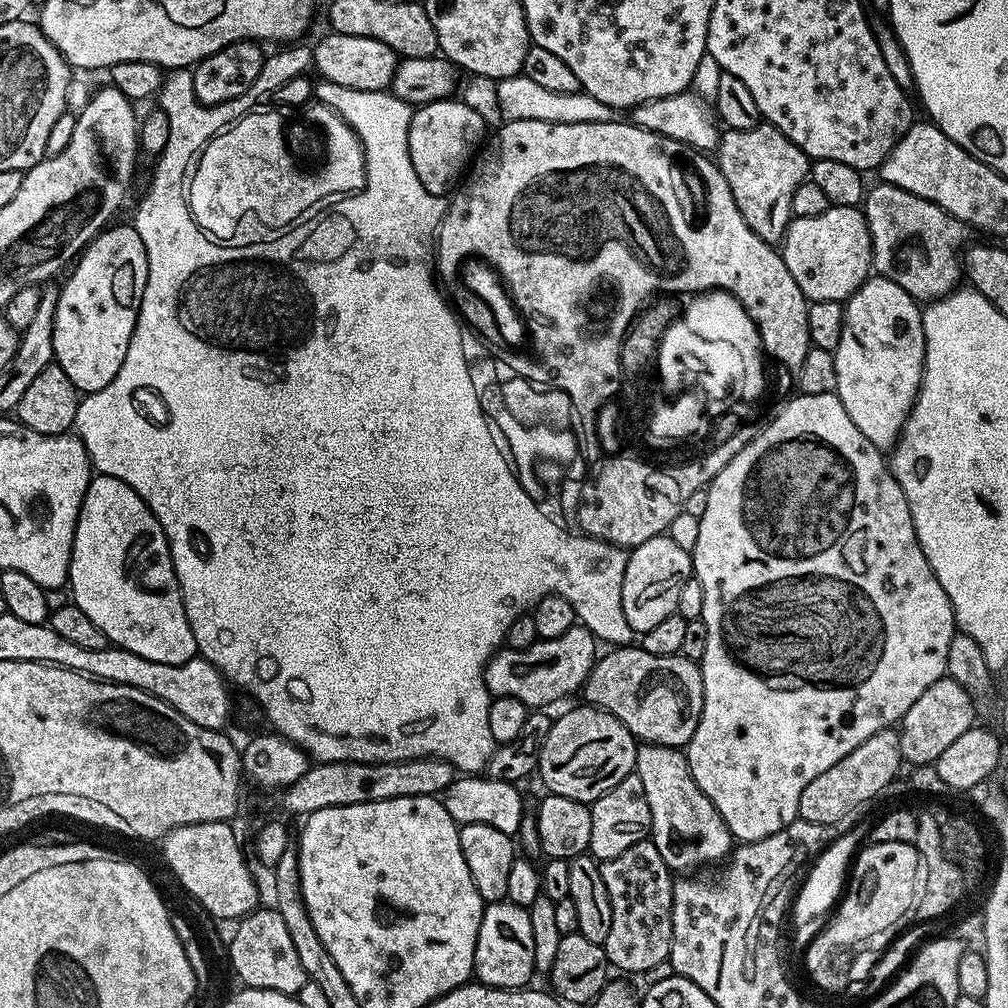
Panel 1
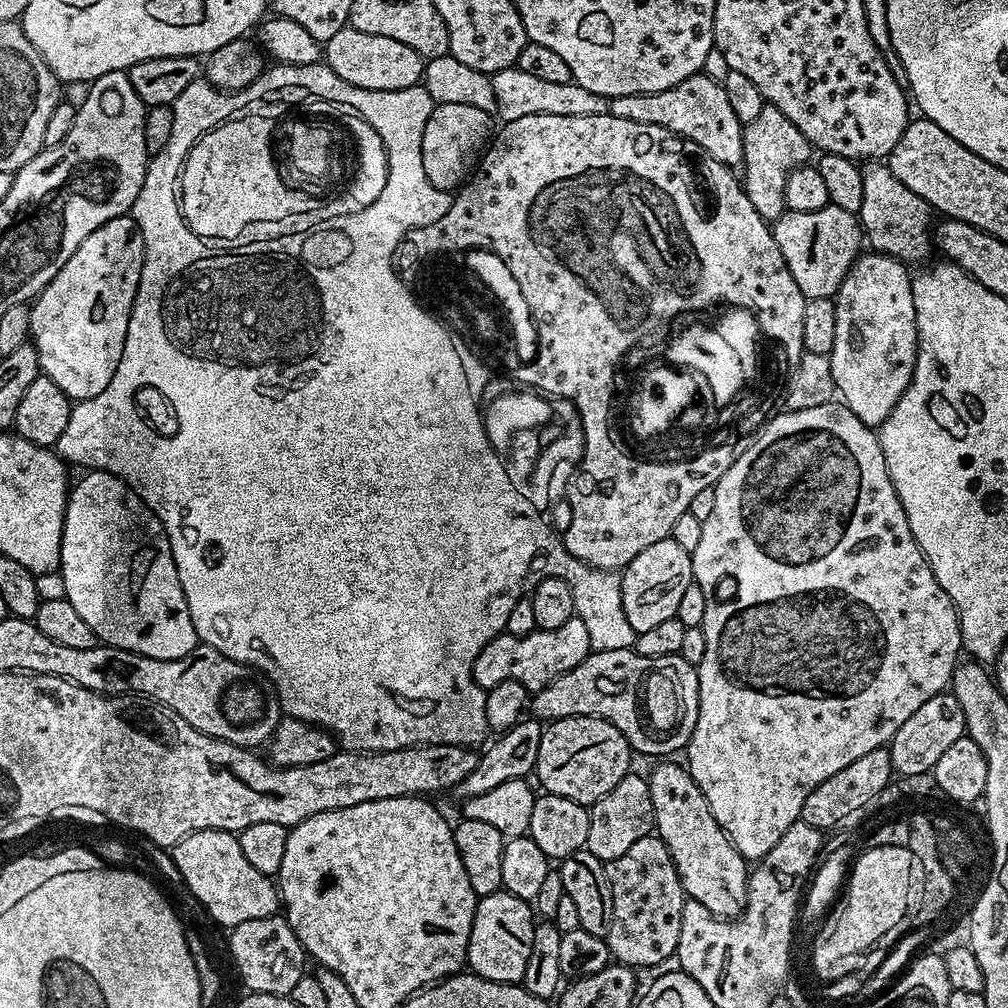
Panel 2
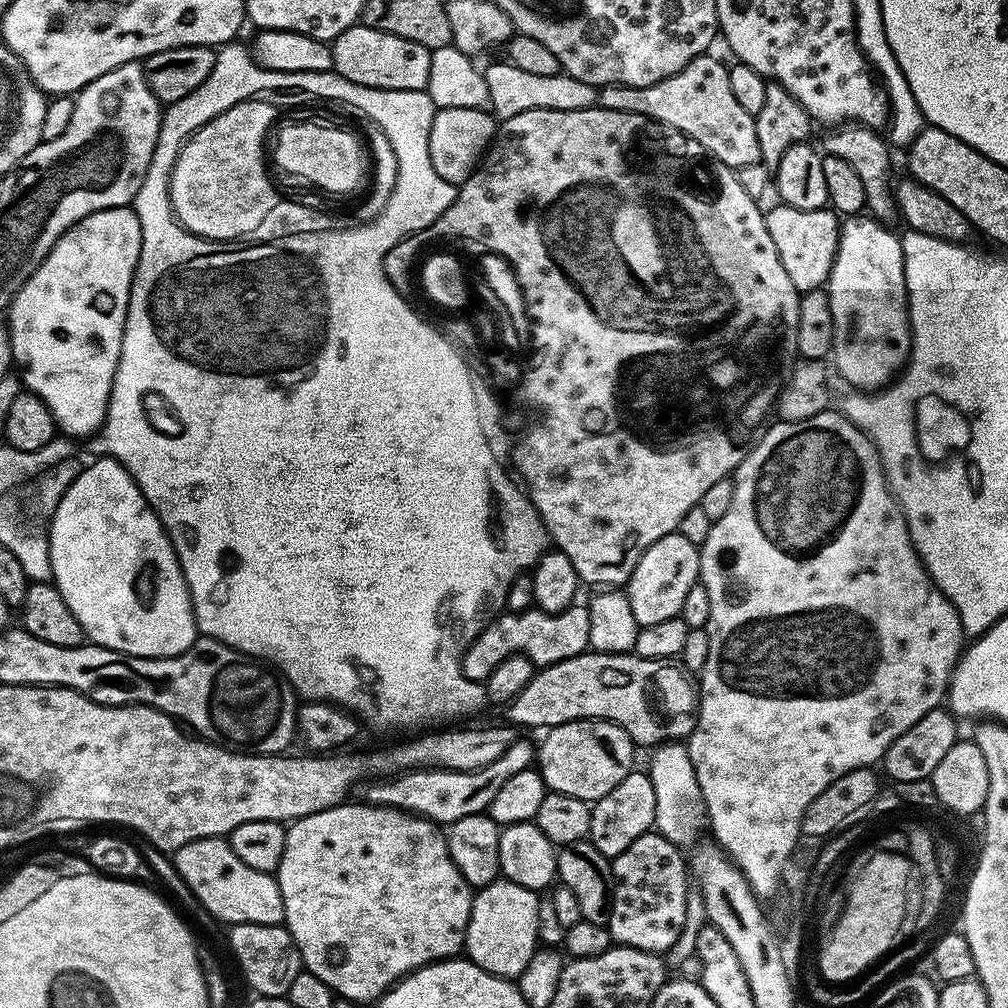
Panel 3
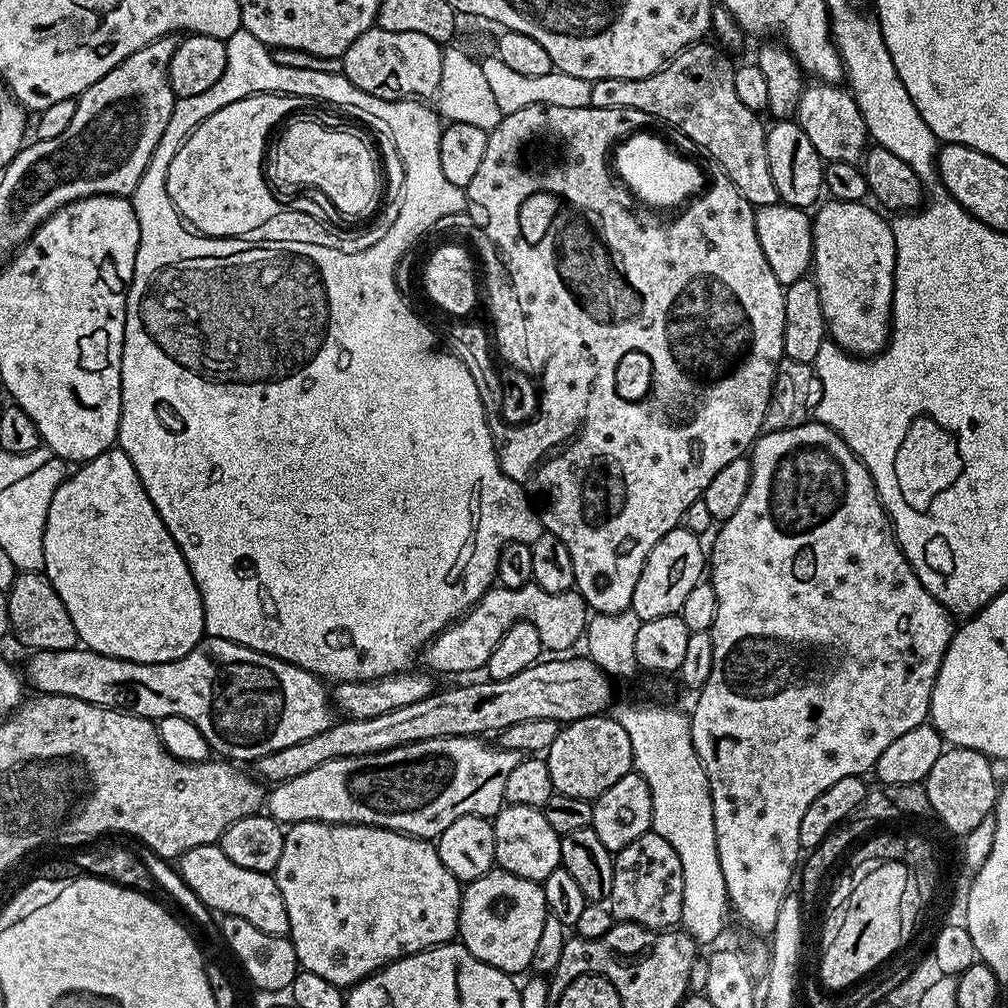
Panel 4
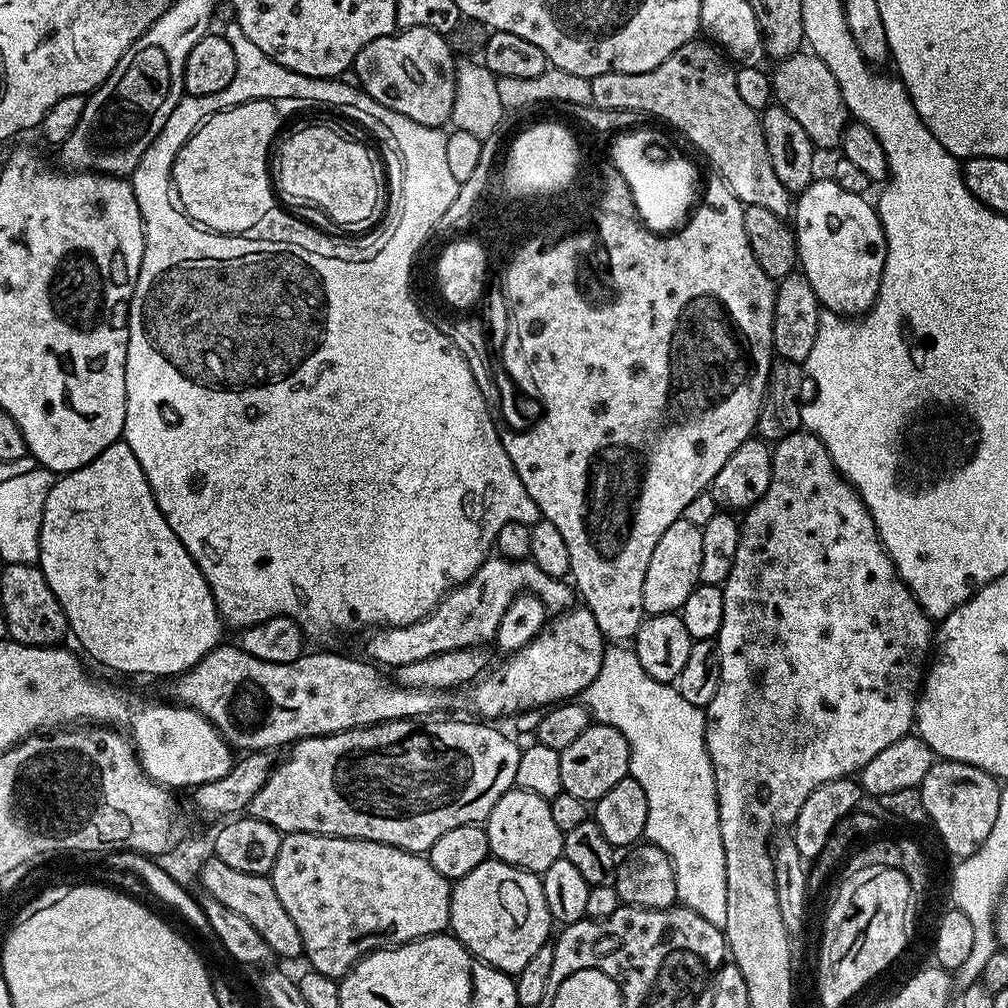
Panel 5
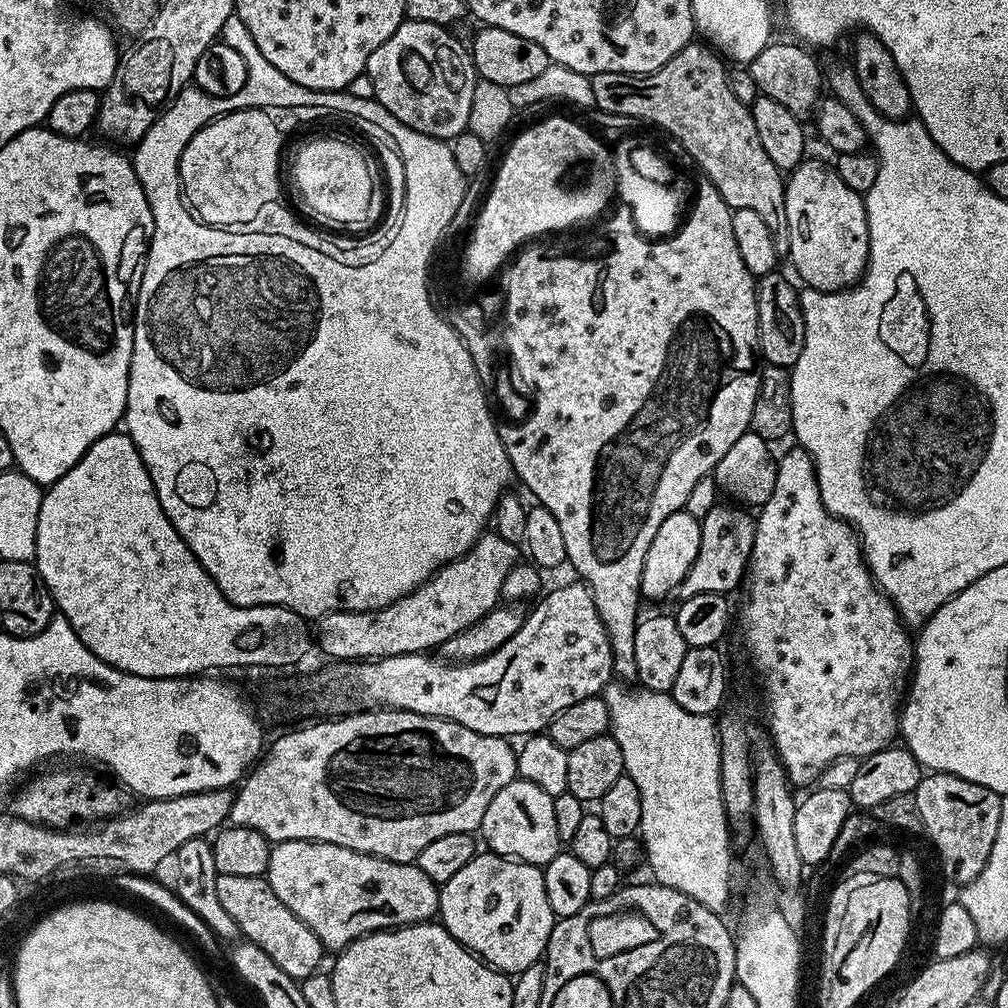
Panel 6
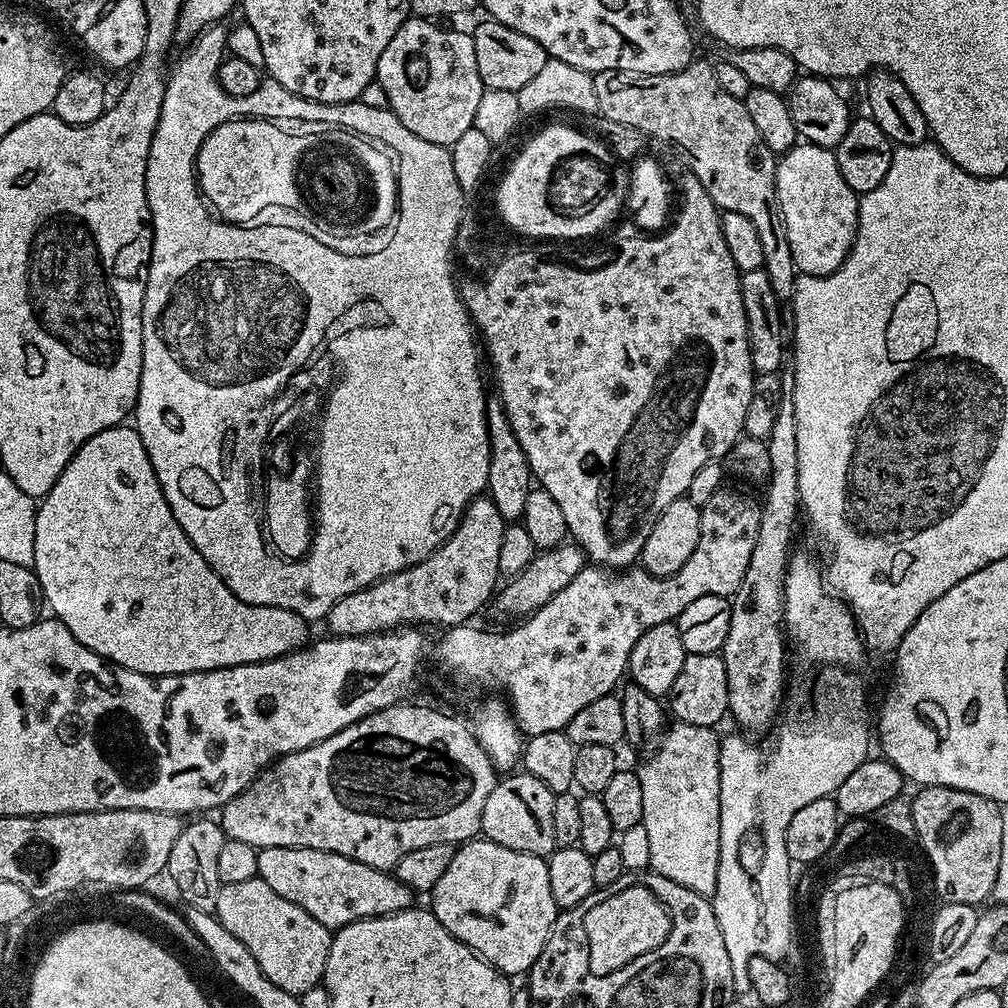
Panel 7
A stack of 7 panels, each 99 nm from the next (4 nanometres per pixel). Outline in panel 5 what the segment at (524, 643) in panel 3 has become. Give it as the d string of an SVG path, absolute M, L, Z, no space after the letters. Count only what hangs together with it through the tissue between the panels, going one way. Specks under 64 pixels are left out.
M493 555L484 560L482 566L478 566L476 573L465 584L459 584L451 592L448 592L430 615L406 626L375 629L369 635L372 637L364 644L365 653L363 652L363 655L377 665L389 664L389 669L395 670L398 666L406 666L406 662L422 662L422 658L430 658L434 654L446 654L448 650L478 648L487 645L489 642L495 641L498 622L502 622L502 614L506 614L506 606L510 606L510 602L514 602L514 598L518 598L524 592L537 596L552 614L567 612L578 600L573 585L567 579L555 580L550 578L550 574L538 570L538 566L532 559L506 560L503 556Z

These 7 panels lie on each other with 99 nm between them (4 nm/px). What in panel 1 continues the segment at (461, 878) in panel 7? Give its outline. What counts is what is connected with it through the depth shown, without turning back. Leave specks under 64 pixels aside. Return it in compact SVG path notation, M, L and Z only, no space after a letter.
M507 898L489 903L482 914L482 926L478 926L475 979L490 988L520 990L535 972L534 933L528 908L514 905Z

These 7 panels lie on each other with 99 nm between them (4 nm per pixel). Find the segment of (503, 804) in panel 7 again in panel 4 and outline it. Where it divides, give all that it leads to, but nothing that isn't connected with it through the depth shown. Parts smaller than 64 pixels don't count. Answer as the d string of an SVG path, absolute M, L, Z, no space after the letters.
M505 804L492 820L494 826L494 850L496 864L501 871L526 878L528 881L543 883L546 877L558 867L560 862L560 836L546 822L543 811L534 806Z

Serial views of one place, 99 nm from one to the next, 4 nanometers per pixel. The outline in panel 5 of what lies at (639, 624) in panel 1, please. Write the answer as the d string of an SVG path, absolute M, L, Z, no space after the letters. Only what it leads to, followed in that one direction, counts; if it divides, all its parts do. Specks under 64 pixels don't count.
M681 518L666 529L662 538L658 538L658 546L654 546L654 554L650 554L650 566L646 566L646 582L642 582L645 613L654 616L667 612L679 613L686 598L690 598L700 583L703 533L704 530L694 526L694 522L686 522Z

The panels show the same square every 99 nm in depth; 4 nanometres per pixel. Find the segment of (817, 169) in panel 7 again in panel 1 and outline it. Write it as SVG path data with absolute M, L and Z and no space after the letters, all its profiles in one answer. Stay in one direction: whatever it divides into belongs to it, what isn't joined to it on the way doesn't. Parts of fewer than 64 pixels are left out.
M873 275L865 280L864 285L848 297L844 304L844 329L842 338L838 338L838 346L834 353L834 366L838 374L836 397L842 402L842 406L846 406L846 414L850 414L850 422L854 422L854 426L858 426L858 430L862 430L862 434L866 434L866 438L870 438L870 442L875 448L891 449L900 439L900 432L904 429L904 423L908 421L910 410L916 404L917 394L920 393L920 379L924 373L924 327L922 326L921 305L913 296L906 294L906 290L902 290L902 286L898 286L898 282L890 282L885 276Z

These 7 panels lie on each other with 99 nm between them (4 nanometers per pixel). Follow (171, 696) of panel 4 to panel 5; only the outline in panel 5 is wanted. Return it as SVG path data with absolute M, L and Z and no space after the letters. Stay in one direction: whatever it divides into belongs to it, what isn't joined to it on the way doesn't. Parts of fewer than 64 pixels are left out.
M221 643L210 654L203 656L190 670L180 673L171 681L175 703L201 712L217 728L228 747L241 753L277 750L285 744L291 746L308 736L333 736L335 732L348 732L351 728L369 728L371 724L384 724L387 720L415 720L432 718L452 704L453 693L435 692L425 688L404 688L395 679L383 676L381 669L367 659L339 656L336 652L302 654L294 662L266 662L254 658L235 643Z

